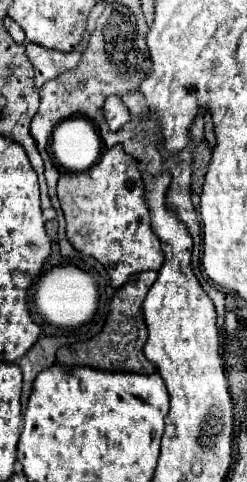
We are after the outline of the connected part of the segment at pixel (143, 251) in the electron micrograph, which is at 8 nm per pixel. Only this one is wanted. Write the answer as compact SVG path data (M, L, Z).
M122 144L106 150L90 170L62 174L58 180L58 200L66 218L70 244L104 264L114 288L120 288L132 274L162 266L164 254L150 226L144 180L138 162L124 152Z

